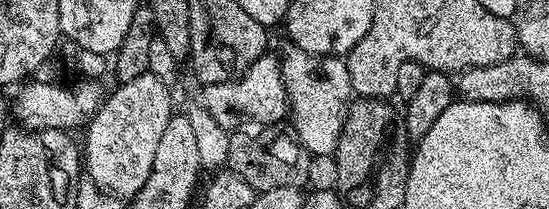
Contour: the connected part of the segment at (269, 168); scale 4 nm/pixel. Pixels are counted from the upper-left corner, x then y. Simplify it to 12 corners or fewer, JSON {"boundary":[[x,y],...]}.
{"boundary":[[230,135],[227,167],[257,193],[303,189],[312,160],[295,135]]}

